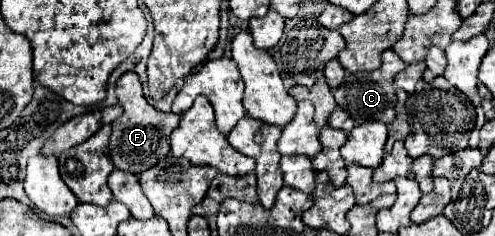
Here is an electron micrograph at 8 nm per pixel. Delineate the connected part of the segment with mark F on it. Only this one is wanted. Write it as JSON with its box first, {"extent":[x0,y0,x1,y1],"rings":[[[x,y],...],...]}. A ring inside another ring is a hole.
{"extent":[110,73,180,175],"rings":[[[124,73],[116,83],[116,95],[124,113],[112,121],[112,135],[110,135],[110,157],[116,169],[140,175],[142,171],[154,167],[160,159],[170,155],[170,135],[180,123],[180,115],[176,113],[162,113],[148,105],[142,93],[142,83],[136,73]]]}

